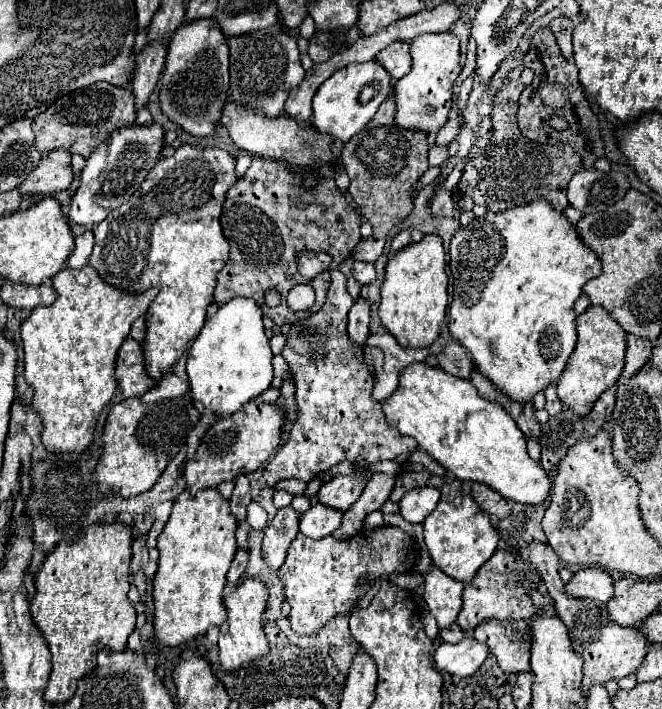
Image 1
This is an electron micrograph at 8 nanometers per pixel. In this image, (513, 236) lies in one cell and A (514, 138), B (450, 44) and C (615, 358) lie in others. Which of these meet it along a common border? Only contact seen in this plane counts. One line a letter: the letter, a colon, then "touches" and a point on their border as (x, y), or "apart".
A: touches (528, 203)
B: apart
C: touches (571, 352)

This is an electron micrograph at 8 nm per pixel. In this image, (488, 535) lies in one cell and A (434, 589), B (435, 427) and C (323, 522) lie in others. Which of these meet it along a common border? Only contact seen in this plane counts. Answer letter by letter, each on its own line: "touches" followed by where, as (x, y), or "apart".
A: touches (447, 574)
B: touches (457, 477)
C: apart

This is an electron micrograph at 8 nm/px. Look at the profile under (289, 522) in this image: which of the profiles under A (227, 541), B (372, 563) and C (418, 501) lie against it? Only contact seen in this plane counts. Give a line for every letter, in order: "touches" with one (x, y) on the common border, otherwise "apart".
A: apart
B: touches (287, 551)
C: apart

